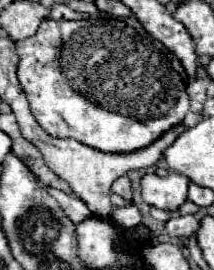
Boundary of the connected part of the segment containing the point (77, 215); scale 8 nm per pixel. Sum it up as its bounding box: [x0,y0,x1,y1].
[47,188,91,224]

